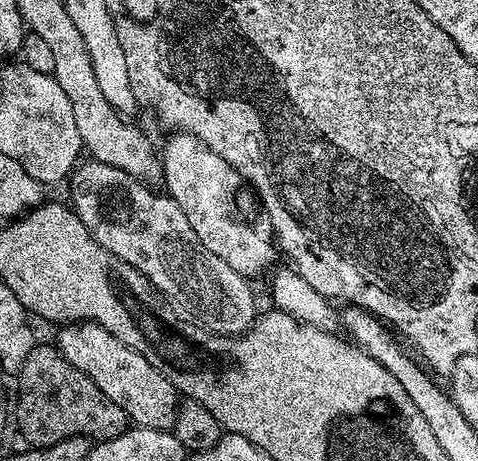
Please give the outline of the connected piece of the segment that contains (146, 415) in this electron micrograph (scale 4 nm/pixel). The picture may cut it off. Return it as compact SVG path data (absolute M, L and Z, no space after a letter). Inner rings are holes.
M66 323L60 328L61 331L55 340L55 346L61 355L75 369L79 369L101 392L119 409L136 426L150 427L160 431L168 431L172 428L173 423L177 420L177 409L179 406L179 392L143 353L135 353L119 337L111 337L107 329L103 329L98 323Z

